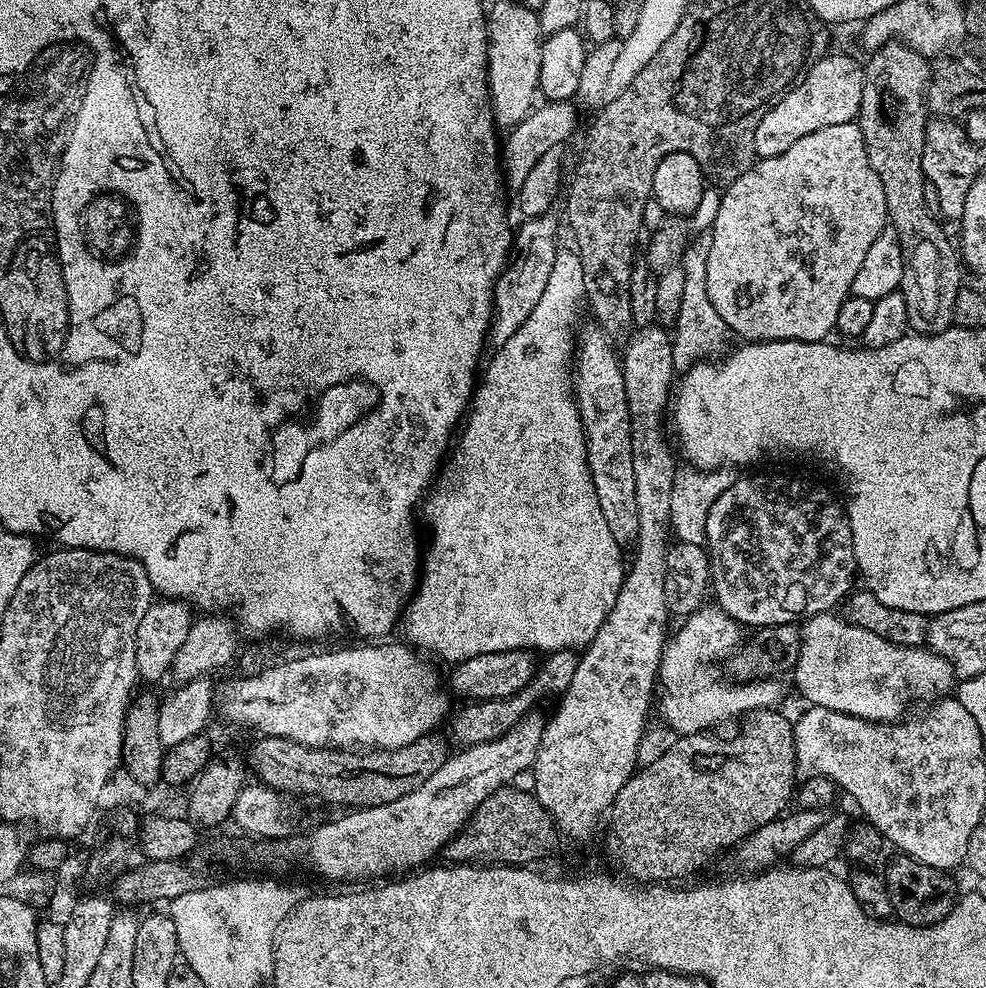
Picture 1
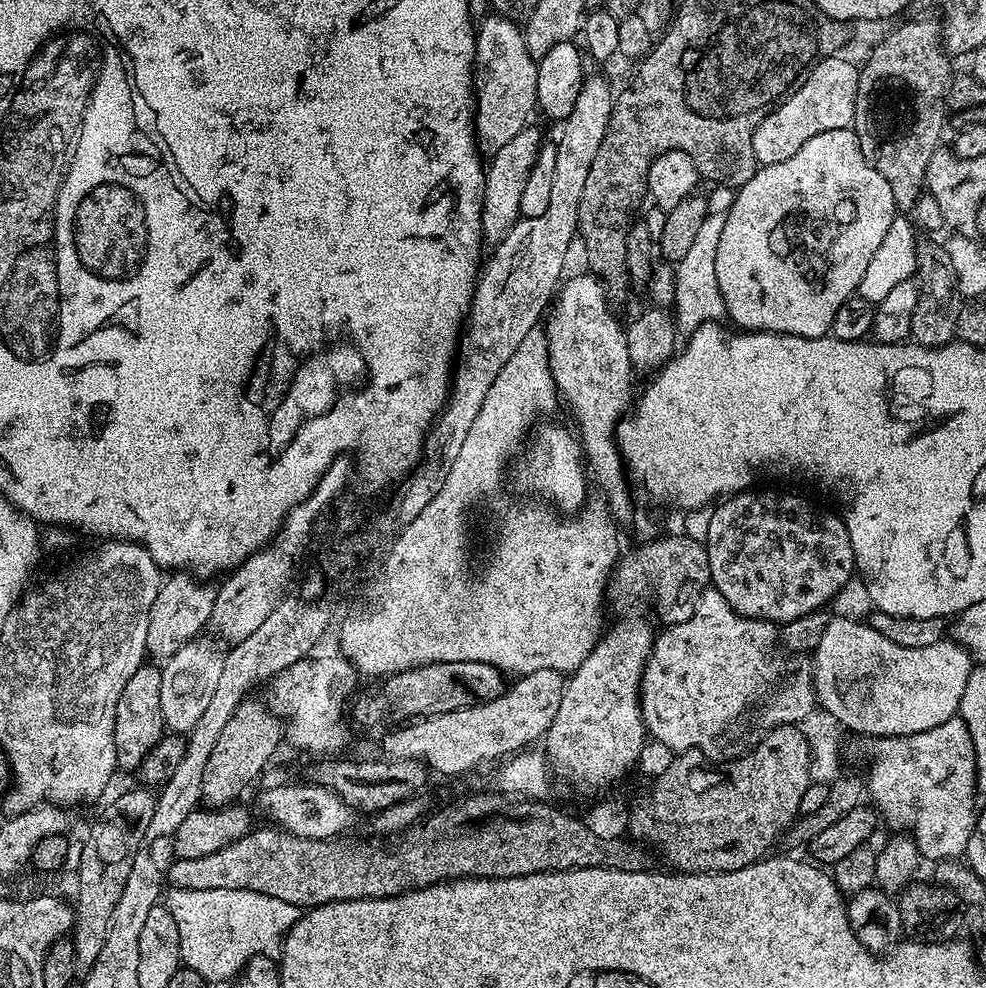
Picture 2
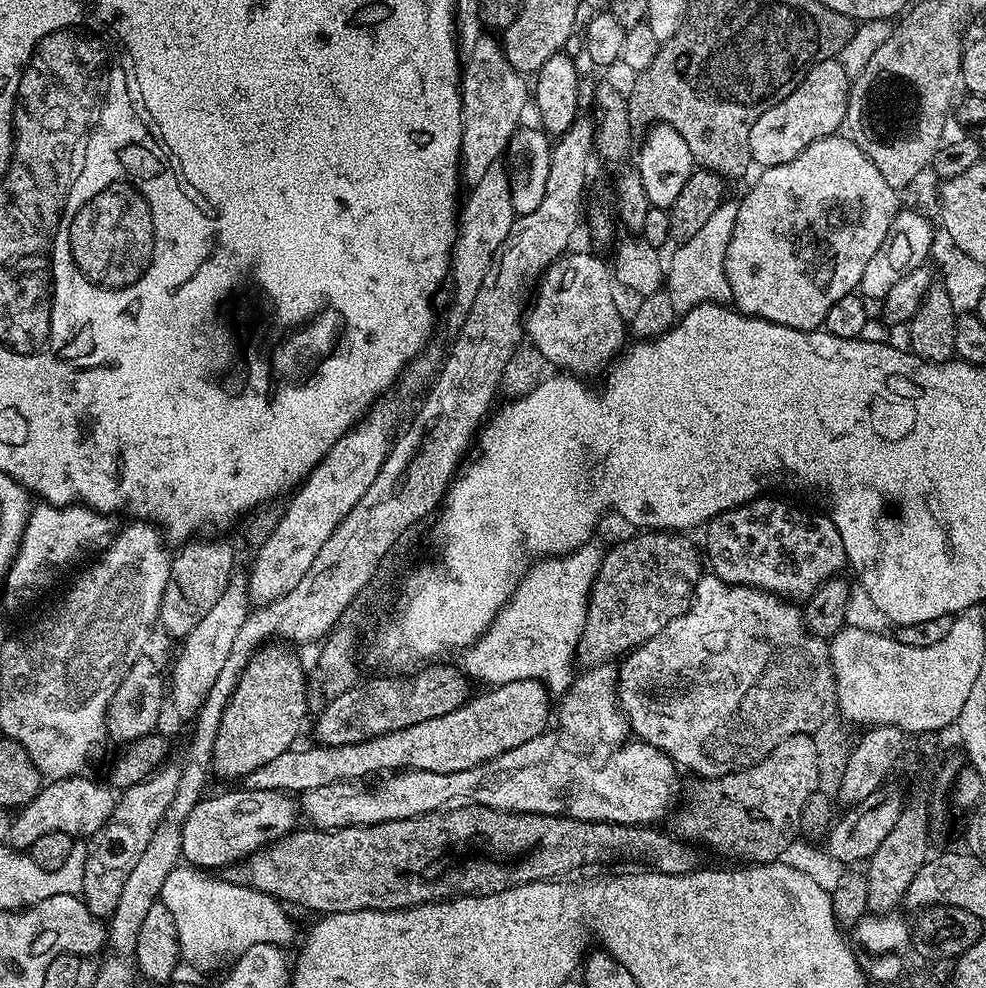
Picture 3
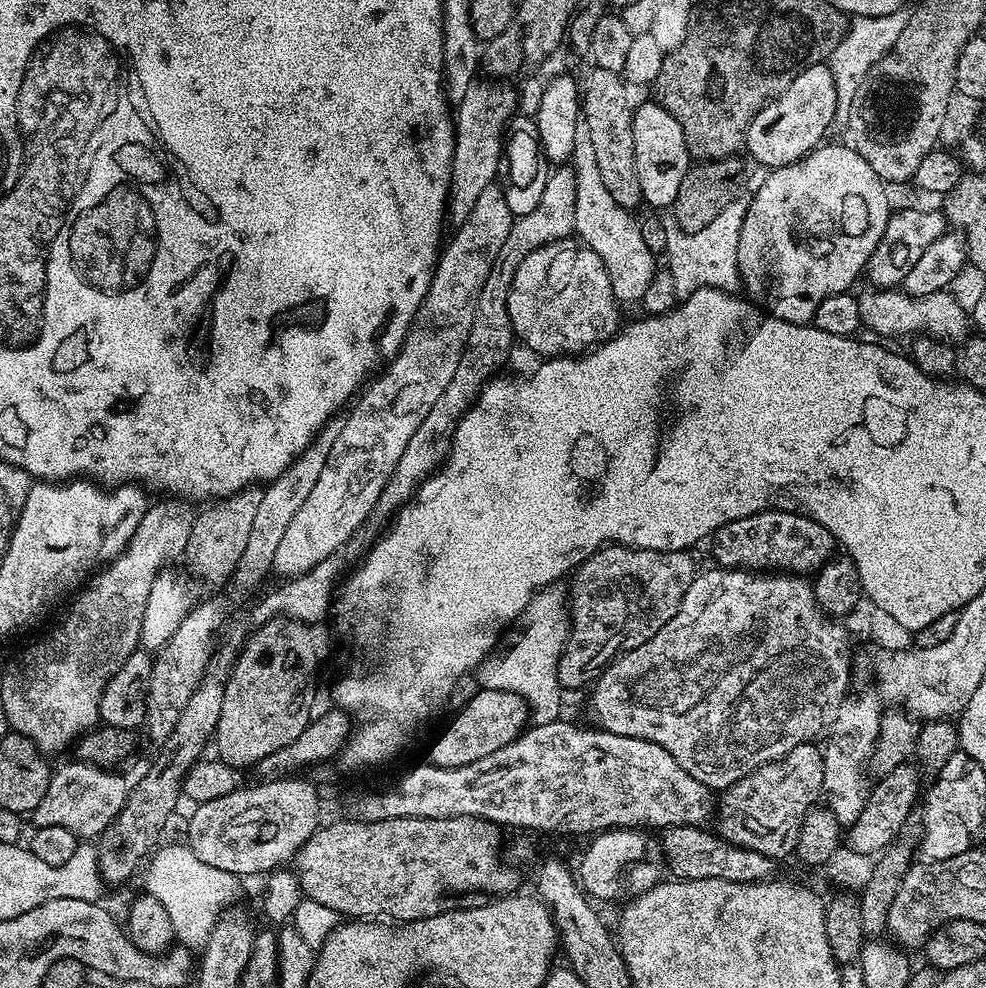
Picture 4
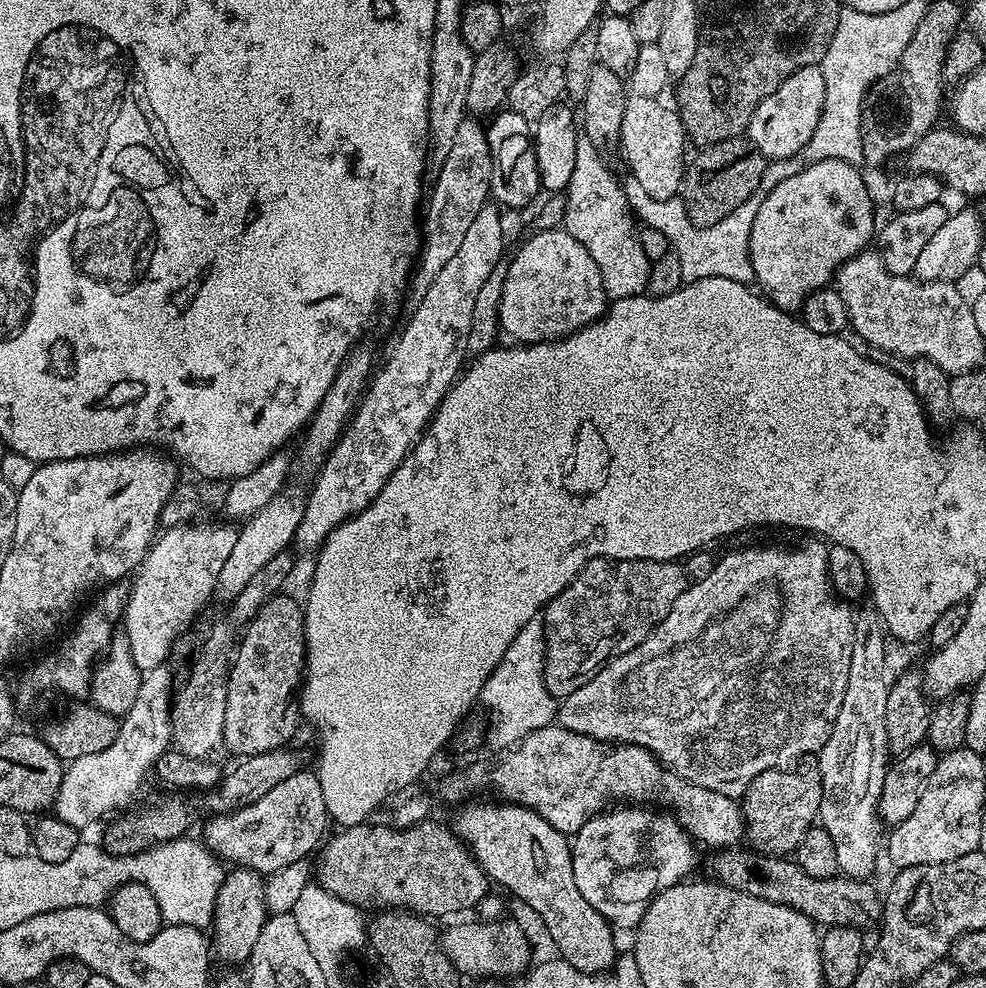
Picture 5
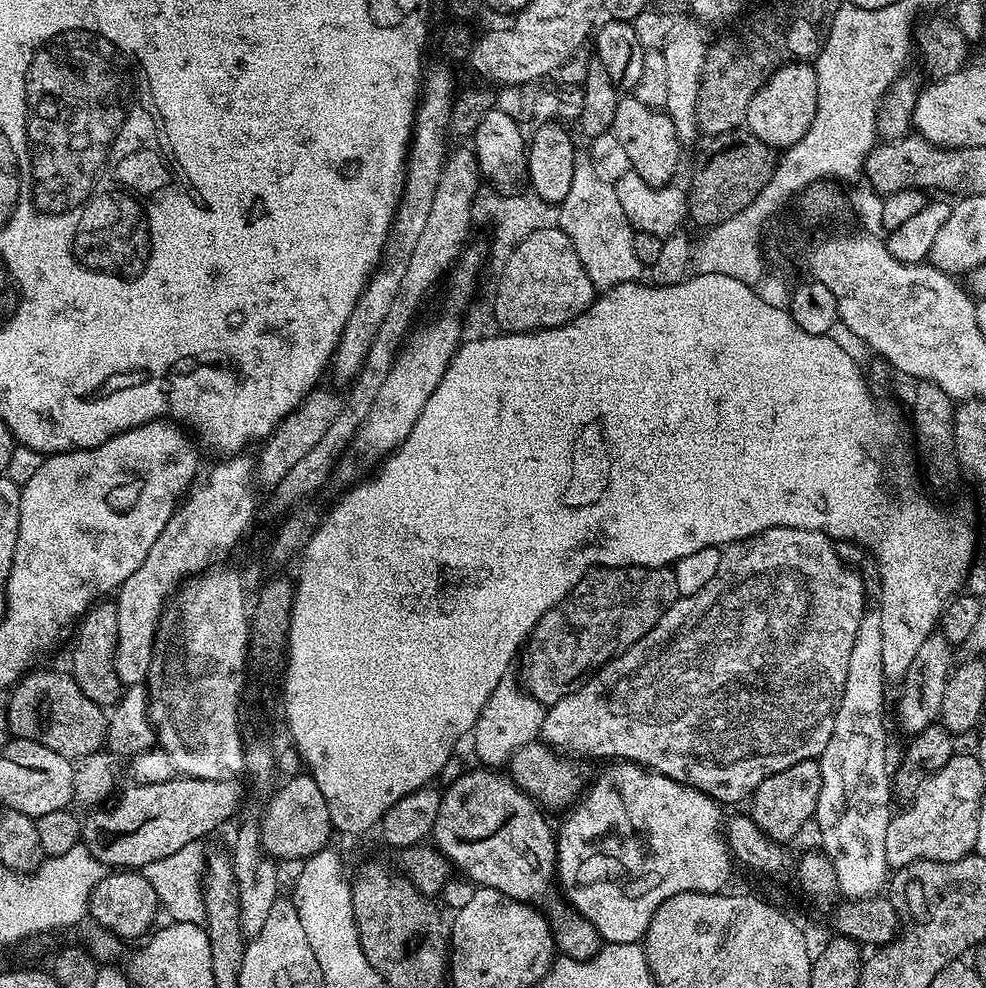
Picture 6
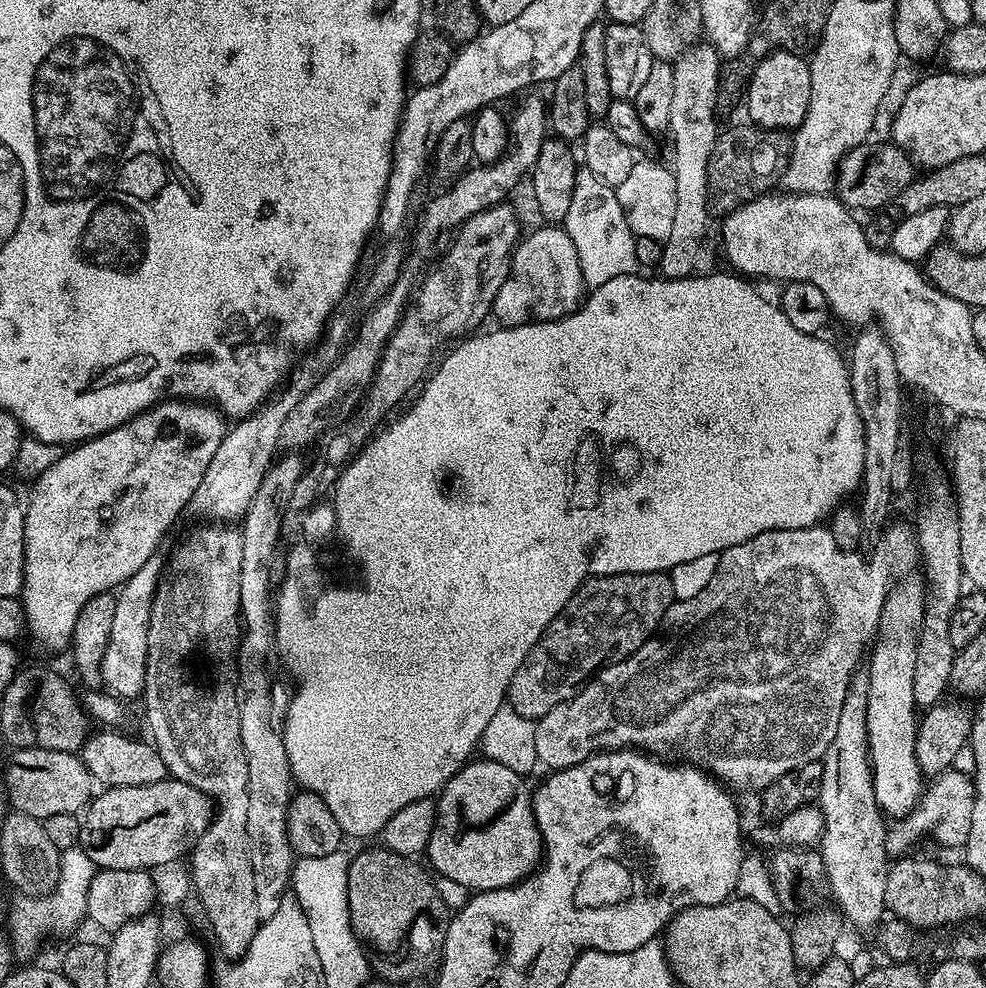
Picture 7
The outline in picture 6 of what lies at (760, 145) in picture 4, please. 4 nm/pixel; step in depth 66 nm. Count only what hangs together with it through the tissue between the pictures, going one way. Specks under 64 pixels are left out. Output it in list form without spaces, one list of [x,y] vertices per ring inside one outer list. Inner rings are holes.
[[[808,62],[783,64],[754,94],[748,107],[747,131],[766,142],[774,150],[789,148],[814,122],[814,110],[818,104],[818,78],[816,69]]]

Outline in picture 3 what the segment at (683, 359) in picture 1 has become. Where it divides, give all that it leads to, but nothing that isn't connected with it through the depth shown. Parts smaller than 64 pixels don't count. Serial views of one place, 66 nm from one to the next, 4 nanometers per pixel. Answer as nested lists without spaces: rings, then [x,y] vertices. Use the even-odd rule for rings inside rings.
[[[731,198],[725,199],[710,214],[706,226],[698,230],[691,238],[683,241],[680,248],[666,264],[666,290],[670,294],[670,302],[677,314],[694,310],[699,304],[727,305],[732,298],[730,282],[726,278],[726,246],[730,246],[730,234],[734,230],[734,222],[738,222],[739,203]]]

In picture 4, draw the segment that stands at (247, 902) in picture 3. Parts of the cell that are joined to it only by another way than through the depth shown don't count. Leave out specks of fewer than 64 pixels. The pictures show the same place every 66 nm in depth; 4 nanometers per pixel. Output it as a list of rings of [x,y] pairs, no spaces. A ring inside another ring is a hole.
[[[187,843],[162,847],[157,847],[147,861],[149,864],[144,872],[143,891],[162,902],[166,914],[170,914],[173,937],[183,947],[189,950],[203,949],[212,933],[212,925],[225,910],[237,903],[236,895],[240,892],[241,877],[226,870],[214,870],[214,866],[206,866],[206,862],[199,860],[190,851]]]

